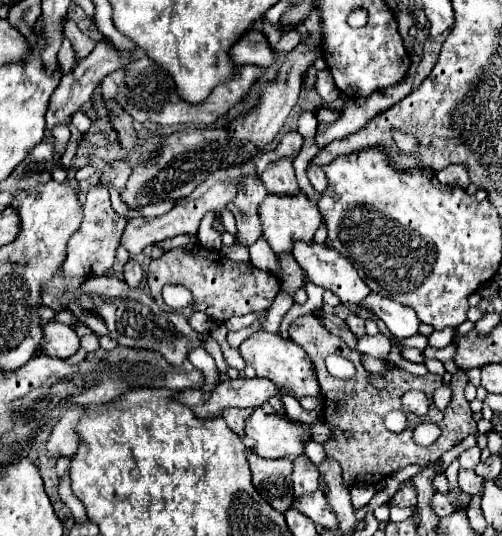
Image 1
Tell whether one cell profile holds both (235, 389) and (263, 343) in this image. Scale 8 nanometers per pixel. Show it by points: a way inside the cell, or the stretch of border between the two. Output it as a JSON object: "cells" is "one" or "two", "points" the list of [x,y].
{"cells":"two","points":[[256,377],[271,380],[281,390],[282,394]]}

